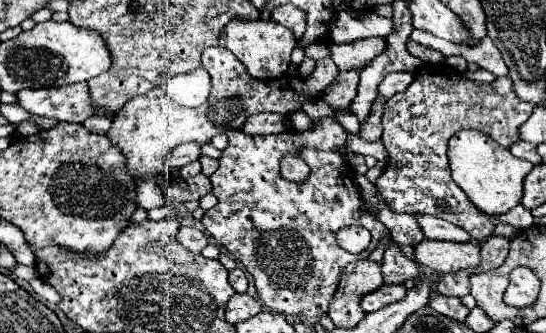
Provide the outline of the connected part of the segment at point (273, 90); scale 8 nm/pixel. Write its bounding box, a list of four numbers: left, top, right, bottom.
[105,46,339,188]

